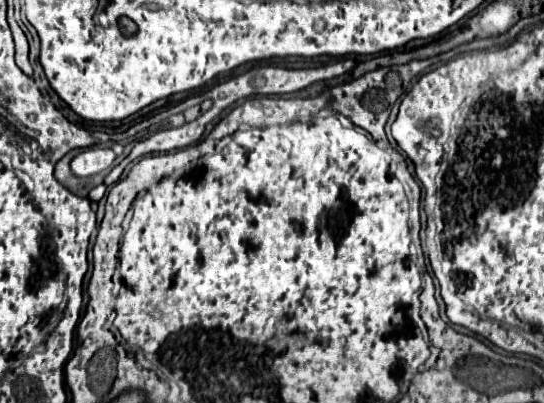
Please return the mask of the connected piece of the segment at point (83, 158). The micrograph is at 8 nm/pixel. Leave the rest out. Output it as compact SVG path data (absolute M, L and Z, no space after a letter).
M89 147L73 157L71 173L75 177L91 177L109 169L115 161L115 153L109 147Z

